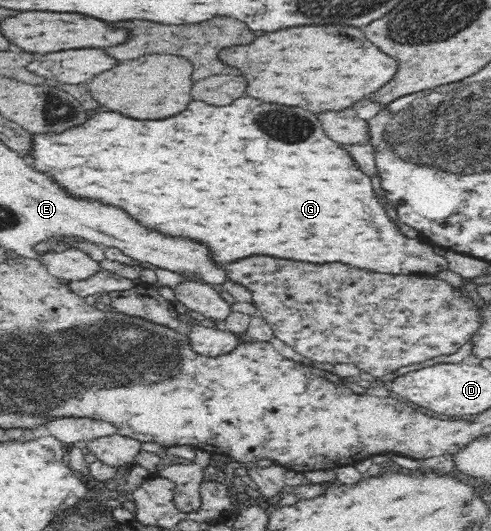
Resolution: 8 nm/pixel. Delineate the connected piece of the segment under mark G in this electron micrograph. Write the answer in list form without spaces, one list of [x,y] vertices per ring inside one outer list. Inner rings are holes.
[[[250,96],[236,98],[230,106],[208,106],[204,102],[192,100],[188,108],[172,118],[166,120],[134,120],[126,118],[116,112],[98,112],[92,118],[88,118],[80,126],[70,126],[64,132],[40,132],[30,133],[32,136],[32,148],[26,156],[28,166],[40,174],[50,176],[66,194],[78,200],[86,202],[100,202],[104,206],[114,206],[124,210],[132,220],[136,220],[142,228],[152,230],[156,234],[162,234],[166,238],[186,238],[192,242],[198,242],[208,248],[212,262],[218,266],[230,264],[248,256],[274,256],[284,260],[298,260],[298,262],[310,262],[310,264],[326,264],[326,262],[344,262],[356,268],[368,268],[384,274],[412,274],[422,272],[424,276],[433,276],[437,271],[446,269],[446,259],[443,253],[437,252],[433,246],[418,242],[414,238],[406,238],[398,232],[398,228],[390,222],[380,202],[374,198],[372,182],[360,174],[352,162],[352,158],[338,148],[336,142],[328,140],[320,122],[316,120],[316,114],[294,108],[294,106],[280,106],[280,104],[266,104]]]

